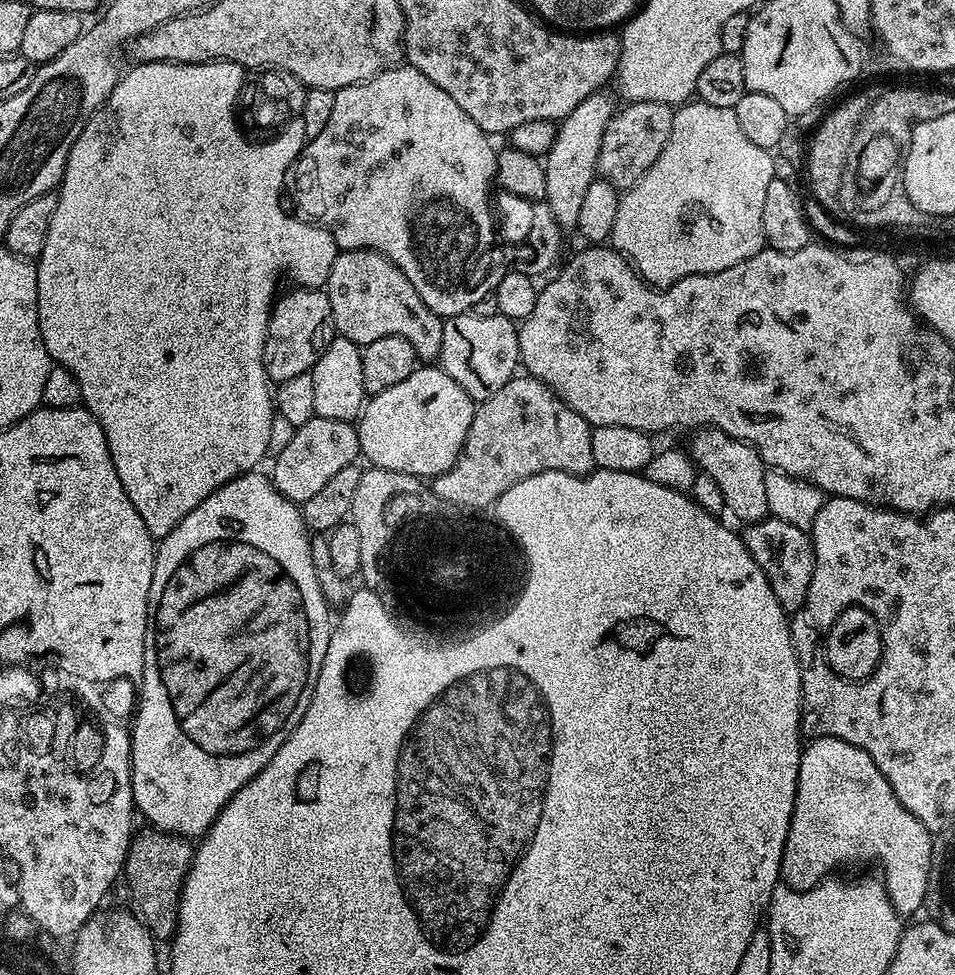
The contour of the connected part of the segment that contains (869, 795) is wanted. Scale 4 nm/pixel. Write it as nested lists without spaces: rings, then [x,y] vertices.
[[[818,736],[803,745],[794,814],[780,863],[783,883],[789,888],[810,890],[843,864],[880,864],[879,875],[894,910],[908,918],[925,907],[932,838],[933,833],[902,806],[866,750],[833,736]]]

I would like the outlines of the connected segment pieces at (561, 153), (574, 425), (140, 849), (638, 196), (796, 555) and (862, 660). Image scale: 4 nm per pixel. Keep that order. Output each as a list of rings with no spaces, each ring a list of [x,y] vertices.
[[[601,90],[590,94],[586,102],[578,102],[578,106],[574,106],[574,110],[570,110],[570,114],[559,121],[554,142],[542,160],[546,174],[544,200],[561,230],[575,229],[586,189],[598,176],[596,163],[598,150],[602,150],[602,134],[606,134],[606,126],[614,115],[612,100],[606,93]]]
[[[517,374],[510,382],[506,382],[506,386],[502,386],[502,390],[498,390],[498,394],[477,407],[458,462],[454,462],[450,470],[431,481],[430,492],[433,492],[437,501],[444,500],[458,509],[483,510],[491,508],[502,494],[506,494],[506,490],[510,490],[510,486],[539,472],[565,472],[571,476],[587,476],[596,468],[594,454],[590,451],[592,430],[593,425],[588,424],[582,414],[565,404],[548,385],[533,376]]]
[[[151,826],[145,829],[145,832],[137,831],[133,835],[124,859],[122,880],[128,883],[128,892],[136,903],[135,911],[148,925],[148,931],[157,941],[168,942],[176,930],[176,907],[180,905],[180,890],[184,887],[184,877],[192,864],[194,848],[185,837]]]
[[[700,99],[685,102],[672,113],[670,138],[662,154],[642,174],[633,188],[621,195],[618,218],[614,218],[611,247],[626,257],[640,277],[657,288],[669,288],[687,276],[705,276],[726,270],[766,247],[762,226],[762,206],[766,190],[774,178],[773,153],[754,146],[742,131],[735,108],[710,106]]]
[[[774,515],[758,520],[743,529],[742,539],[746,550],[758,562],[762,574],[770,582],[778,602],[786,610],[795,610],[806,598],[806,590],[812,577],[812,542],[809,533]]]
[[[848,600],[840,612],[832,612],[828,628],[820,632],[820,660],[824,660],[824,668],[832,672],[832,680],[840,680],[840,684],[848,684],[848,688],[872,684],[876,672],[884,668],[884,652],[888,652],[888,632],[884,632],[884,624],[880,624],[880,612],[872,612],[872,608],[860,604],[860,600]]]

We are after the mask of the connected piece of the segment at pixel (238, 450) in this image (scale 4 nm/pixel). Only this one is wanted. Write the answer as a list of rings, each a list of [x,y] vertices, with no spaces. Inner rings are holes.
[[[208,60],[204,64],[136,64],[125,76],[123,73],[117,79],[114,90],[109,94],[106,103],[88,119],[82,134],[78,134],[78,138],[70,150],[68,161],[64,167],[64,176],[60,179],[56,192],[58,206],[54,206],[54,218],[50,218],[50,230],[46,230],[46,246],[42,246],[42,254],[35,261],[36,277],[38,278],[38,326],[42,330],[42,342],[46,342],[46,350],[52,355],[53,361],[59,367],[70,370],[70,374],[74,374],[74,378],[80,387],[80,399],[83,407],[87,408],[88,413],[102,426],[102,434],[106,434],[106,446],[110,446],[110,458],[114,462],[118,478],[122,482],[130,502],[134,502],[134,510],[138,510],[138,514],[142,514],[142,522],[146,522],[153,538],[162,538],[166,534],[170,534],[170,530],[174,526],[178,526],[178,522],[182,522],[182,518],[186,518],[186,514],[190,514],[190,510],[194,510],[194,506],[198,506],[207,496],[214,494],[214,490],[218,490],[226,482],[242,475],[243,472],[253,471],[259,465],[256,463],[263,456],[269,455],[268,443],[270,442],[270,422],[274,415],[274,392],[270,387],[270,381],[264,369],[264,335],[268,333],[268,321],[274,311],[274,297],[277,295],[276,279],[279,278],[280,272],[289,272],[297,280],[295,282],[297,285],[323,289],[328,283],[330,270],[338,255],[334,238],[326,229],[309,222],[307,219],[297,218],[295,215],[292,215],[293,217],[287,216],[284,213],[283,206],[280,205],[280,195],[283,197],[286,192],[288,167],[297,160],[306,143],[304,139],[306,126],[302,126],[300,119],[293,118],[283,125],[280,131],[284,132],[277,131],[275,133],[277,136],[273,140],[268,140],[265,144],[251,144],[240,133],[240,128],[236,125],[238,101],[245,83],[246,69],[244,65],[235,64],[232,60]]]

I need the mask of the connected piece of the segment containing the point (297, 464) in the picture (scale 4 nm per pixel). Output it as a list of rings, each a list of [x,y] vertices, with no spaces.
[[[315,415],[310,418],[310,422],[296,429],[286,450],[275,453],[276,465],[270,471],[270,479],[287,500],[302,506],[314,498],[314,494],[318,494],[318,490],[322,490],[322,486],[326,486],[326,482],[330,482],[330,478],[342,470],[342,466],[357,463],[359,456],[360,439],[355,423]]]

